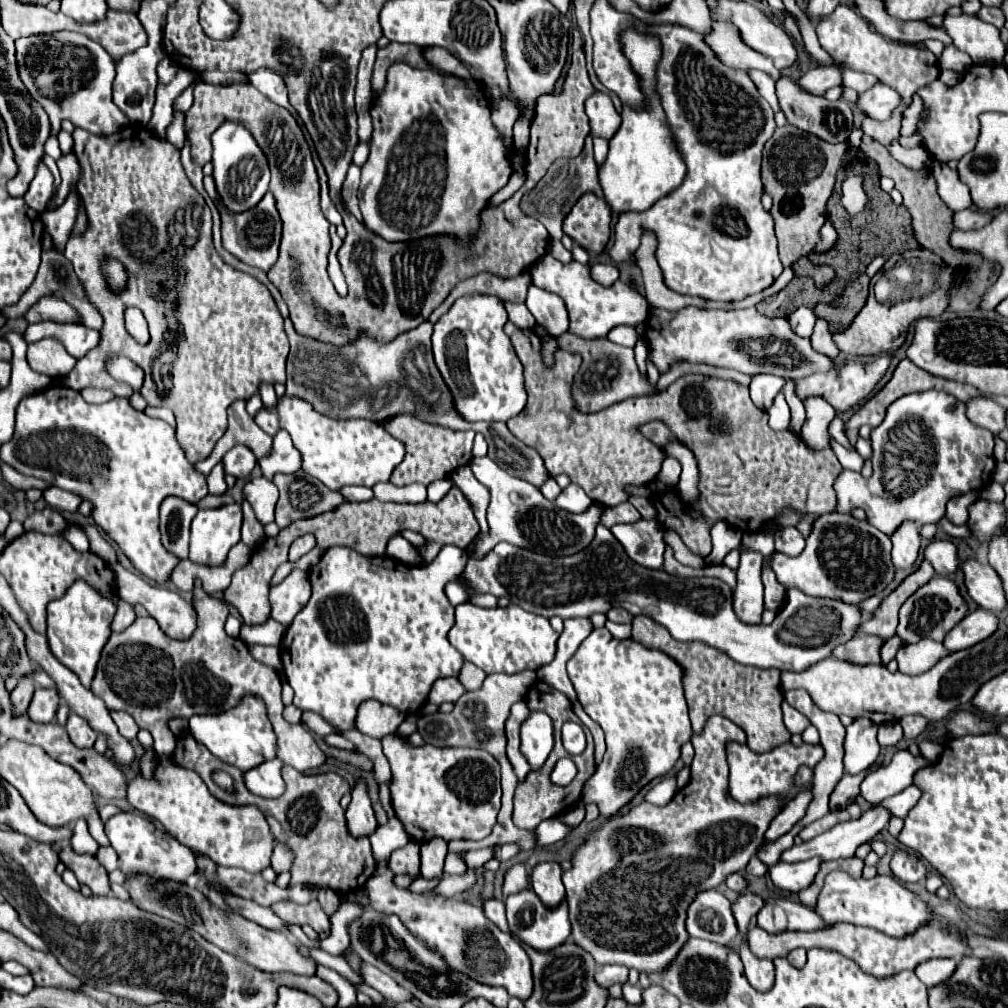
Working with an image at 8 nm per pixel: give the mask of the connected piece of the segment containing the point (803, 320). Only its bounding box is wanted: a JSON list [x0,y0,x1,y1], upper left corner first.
[788,307,818,337]

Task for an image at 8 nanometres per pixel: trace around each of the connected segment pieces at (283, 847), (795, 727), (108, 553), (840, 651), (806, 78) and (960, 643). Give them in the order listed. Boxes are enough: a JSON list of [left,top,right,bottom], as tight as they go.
[[272,841,294,873],[782,703,810,733],[80,525,116,563],[834,635,886,663],[798,65,842,95],[944,609,998,651]]

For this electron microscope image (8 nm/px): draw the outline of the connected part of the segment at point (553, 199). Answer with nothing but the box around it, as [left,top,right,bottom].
[520,137,602,239]

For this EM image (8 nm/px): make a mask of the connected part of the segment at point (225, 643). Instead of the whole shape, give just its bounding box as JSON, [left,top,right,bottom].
[90,591,326,771]

